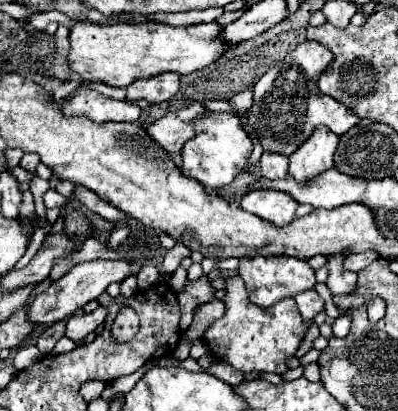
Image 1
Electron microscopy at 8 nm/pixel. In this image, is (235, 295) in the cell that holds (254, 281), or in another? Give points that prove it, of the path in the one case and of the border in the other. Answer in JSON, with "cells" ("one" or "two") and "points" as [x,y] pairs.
{"cells":"two","points":[[239,275],[243,278],[248,298],[255,305],[263,309],[268,309],[283,299],[294,298]]}

